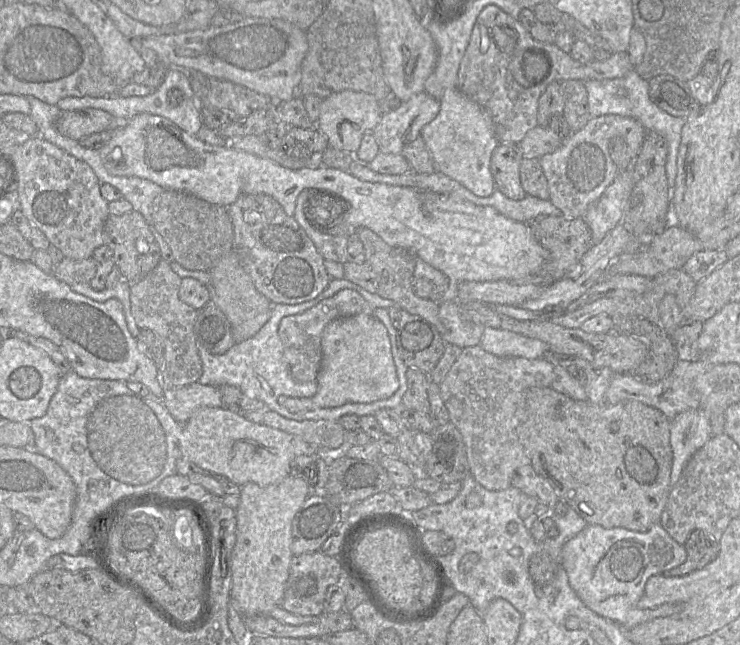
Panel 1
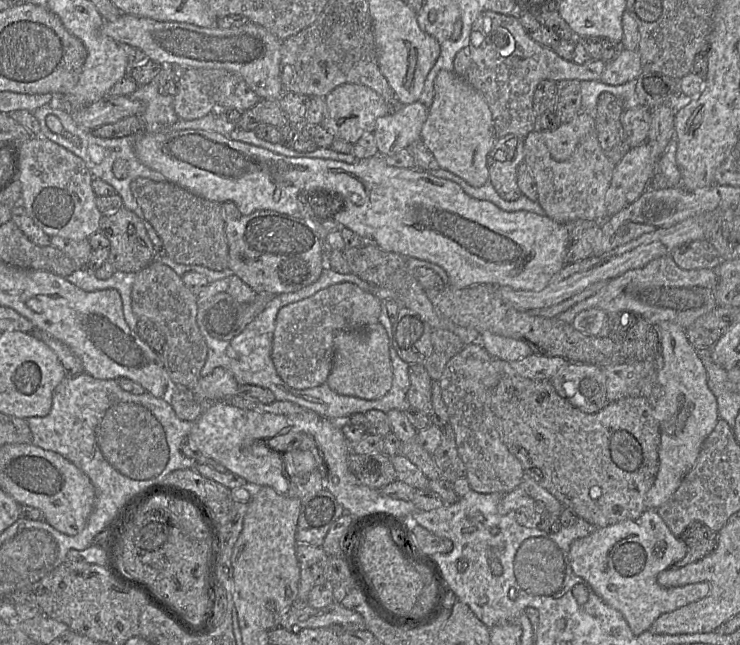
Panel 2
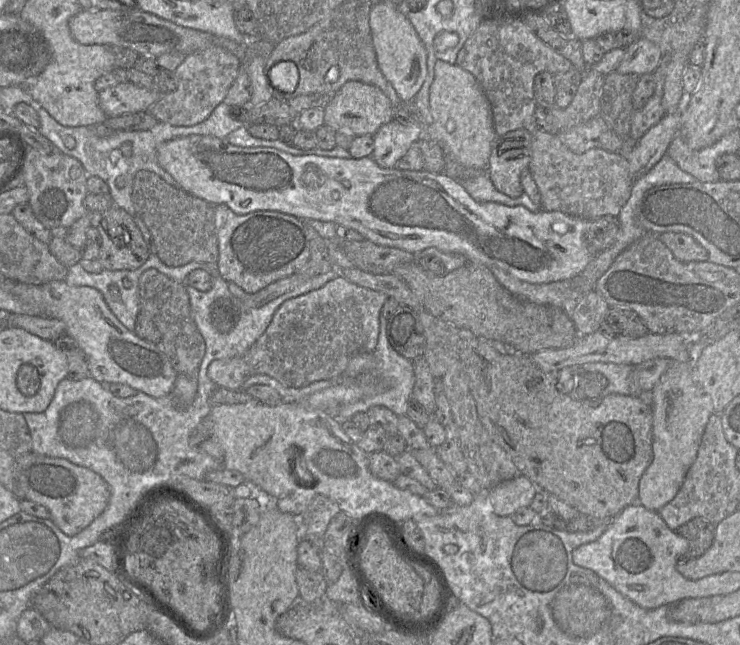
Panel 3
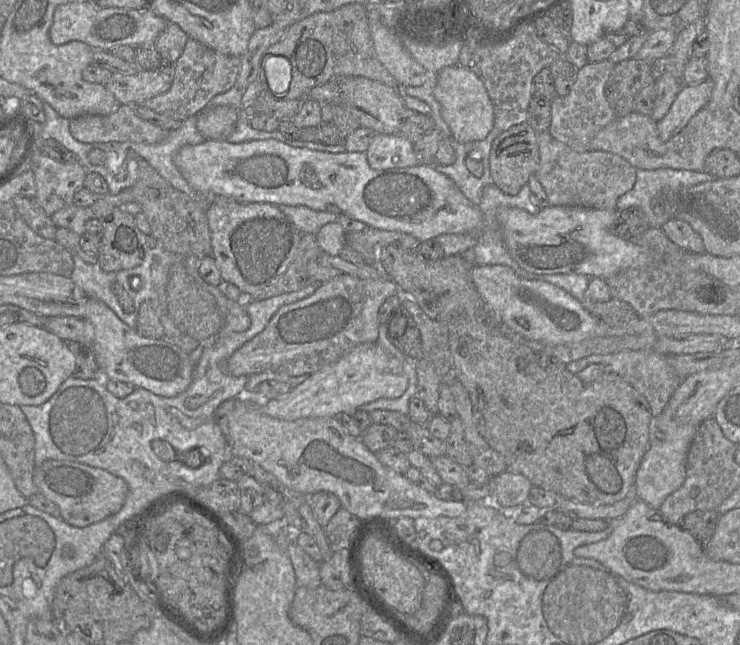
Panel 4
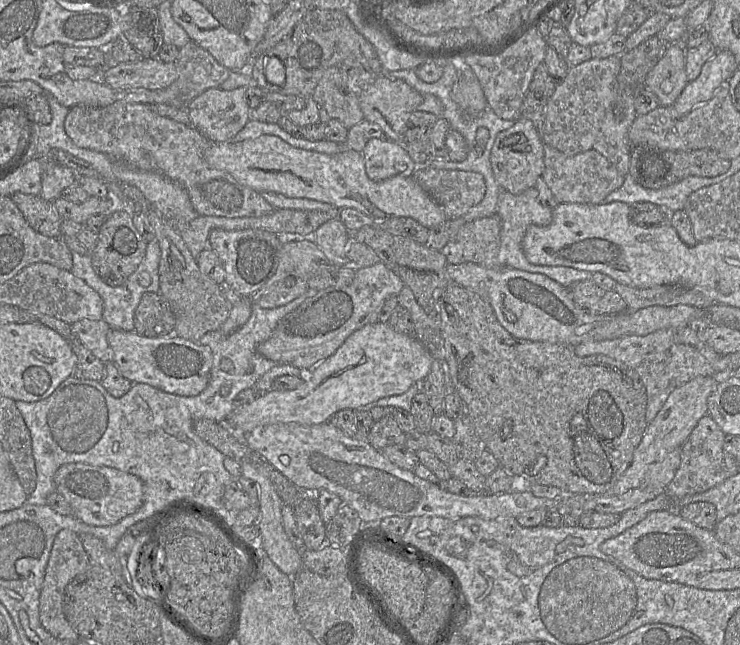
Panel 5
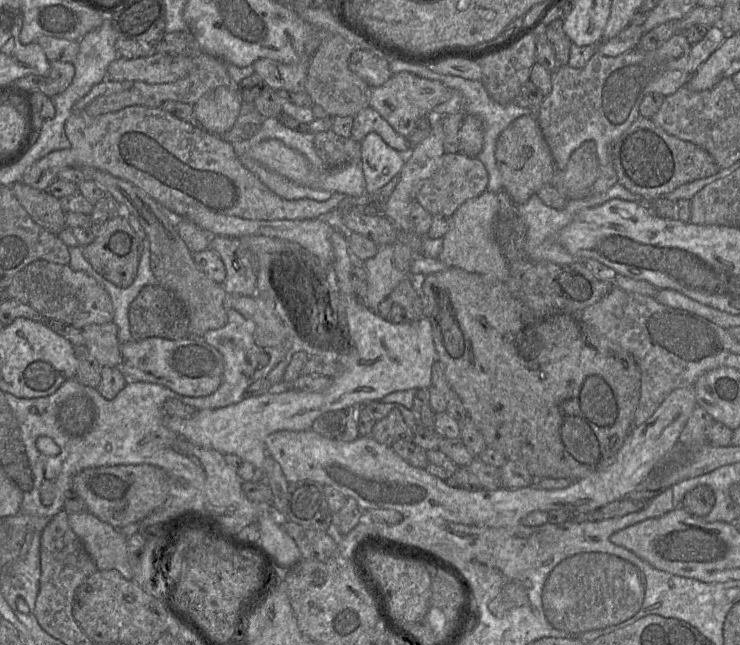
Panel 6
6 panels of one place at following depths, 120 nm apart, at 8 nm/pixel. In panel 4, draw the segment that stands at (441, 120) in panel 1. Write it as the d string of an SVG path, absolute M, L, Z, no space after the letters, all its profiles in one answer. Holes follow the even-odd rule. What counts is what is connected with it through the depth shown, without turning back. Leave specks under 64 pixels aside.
M458 64L442 68L438 73L434 96L440 105L443 120L458 142L483 140L493 129L493 104L483 82L469 69Z

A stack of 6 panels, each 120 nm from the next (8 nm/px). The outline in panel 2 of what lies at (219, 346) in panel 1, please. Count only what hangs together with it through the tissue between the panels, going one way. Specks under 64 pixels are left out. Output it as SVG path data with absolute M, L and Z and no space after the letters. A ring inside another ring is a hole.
M227 292L218 293L204 305L204 328L213 338L229 341L239 335L274 297L259 293L252 302L240 303Z

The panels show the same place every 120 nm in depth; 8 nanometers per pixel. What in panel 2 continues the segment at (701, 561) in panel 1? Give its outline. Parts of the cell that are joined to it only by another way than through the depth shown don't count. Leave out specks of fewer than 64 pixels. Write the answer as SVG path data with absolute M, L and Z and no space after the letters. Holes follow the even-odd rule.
M695 522L684 530L681 539L686 545L686 555L670 569L682 568L711 554L717 547L718 534L705 524Z

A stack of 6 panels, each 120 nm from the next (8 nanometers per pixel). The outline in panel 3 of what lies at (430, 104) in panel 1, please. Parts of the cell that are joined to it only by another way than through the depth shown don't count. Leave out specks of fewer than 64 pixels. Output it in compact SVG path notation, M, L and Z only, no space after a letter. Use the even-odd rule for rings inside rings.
M418 119L408 124L392 120L374 134L372 158L383 168L393 168L411 145L425 136L425 128Z

